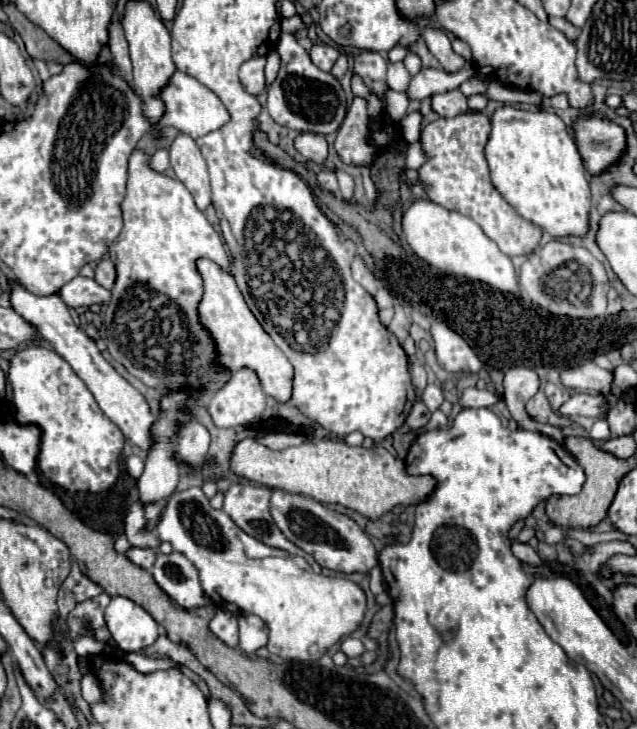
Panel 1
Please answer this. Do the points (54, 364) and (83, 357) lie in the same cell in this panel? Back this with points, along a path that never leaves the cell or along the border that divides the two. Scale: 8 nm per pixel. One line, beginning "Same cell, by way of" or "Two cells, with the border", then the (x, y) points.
Two cells, with the border (45, 343), (71, 365), (75, 374), (85, 382), (85, 386), (89, 388), (91, 394), (95, 397), (99, 408), (120, 428)

